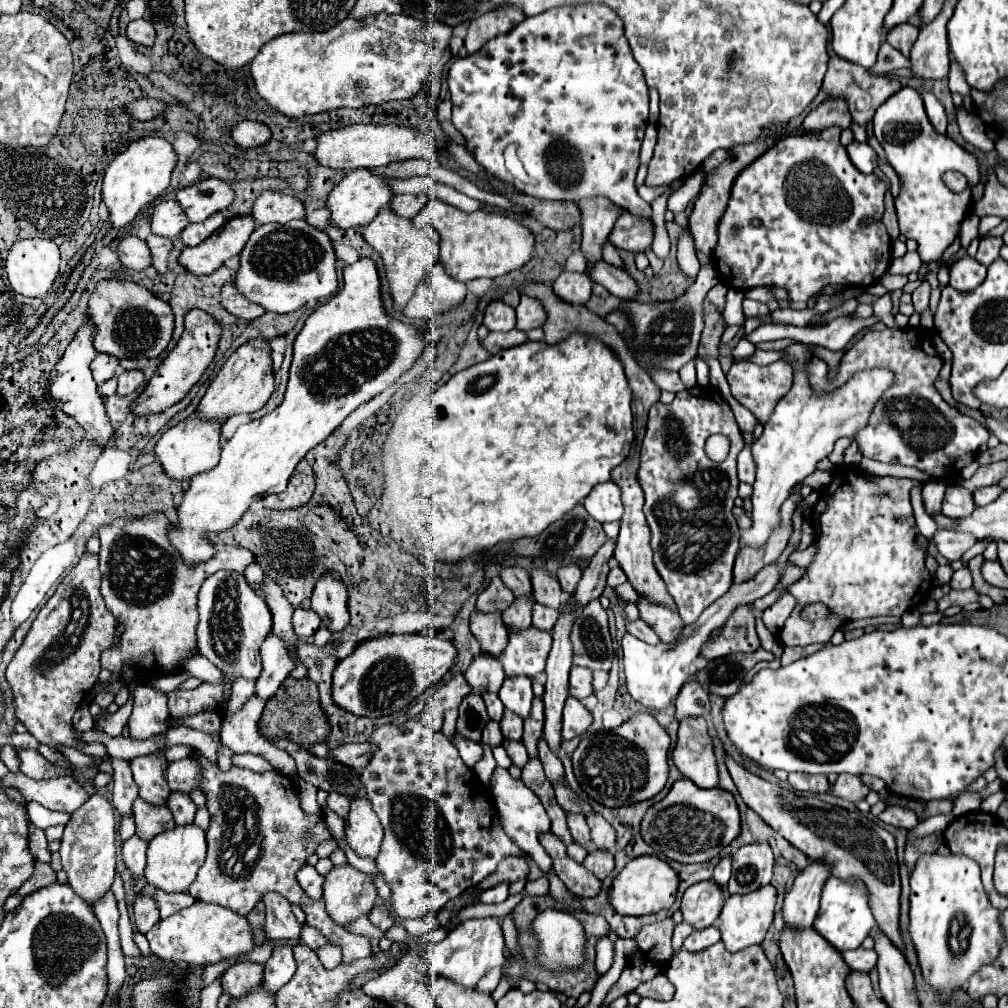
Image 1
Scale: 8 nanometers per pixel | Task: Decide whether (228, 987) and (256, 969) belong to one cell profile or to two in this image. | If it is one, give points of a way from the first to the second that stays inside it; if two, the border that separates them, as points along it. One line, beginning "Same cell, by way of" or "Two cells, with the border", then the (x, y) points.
Same cell, by way of (231, 988)

